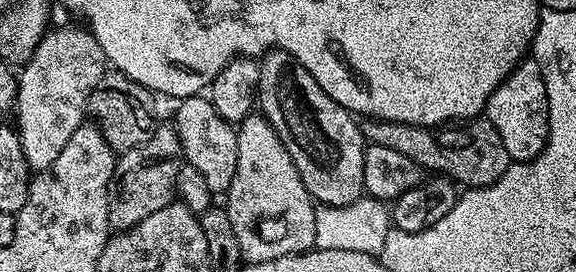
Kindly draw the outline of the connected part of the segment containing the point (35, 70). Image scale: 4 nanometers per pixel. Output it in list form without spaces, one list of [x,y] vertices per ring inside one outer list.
[[[83,26],[80,27],[64,27],[58,32],[51,30],[40,41],[36,53],[21,68],[18,75],[16,130],[20,137],[26,164],[34,173],[47,171],[52,165],[52,161],[56,161],[56,157],[60,157],[60,149],[64,149],[64,145],[68,145],[68,137],[72,137],[72,133],[76,133],[76,129],[82,126],[87,118],[90,94],[94,92],[94,86],[108,71],[104,49],[100,47],[96,37],[89,30]]]

